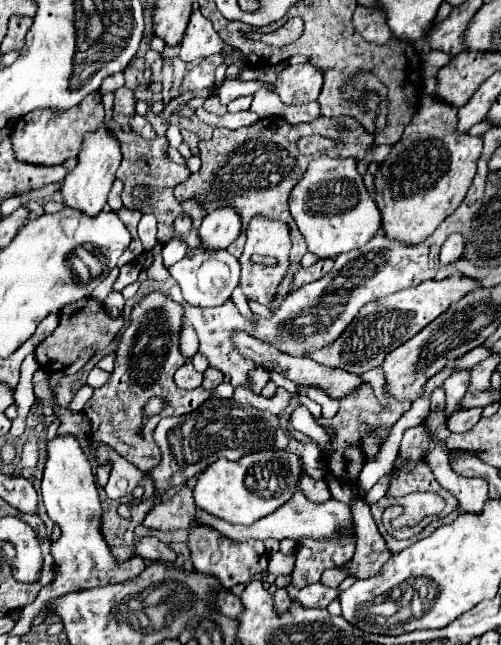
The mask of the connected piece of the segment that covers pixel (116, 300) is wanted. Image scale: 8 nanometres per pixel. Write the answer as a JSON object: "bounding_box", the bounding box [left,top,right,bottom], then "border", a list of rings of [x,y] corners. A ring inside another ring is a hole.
{"bounding_box":[103,292,125,318],"border":[[[111,292],[103,301],[104,309],[113,318],[119,317],[123,313],[125,299],[120,292]]]}

